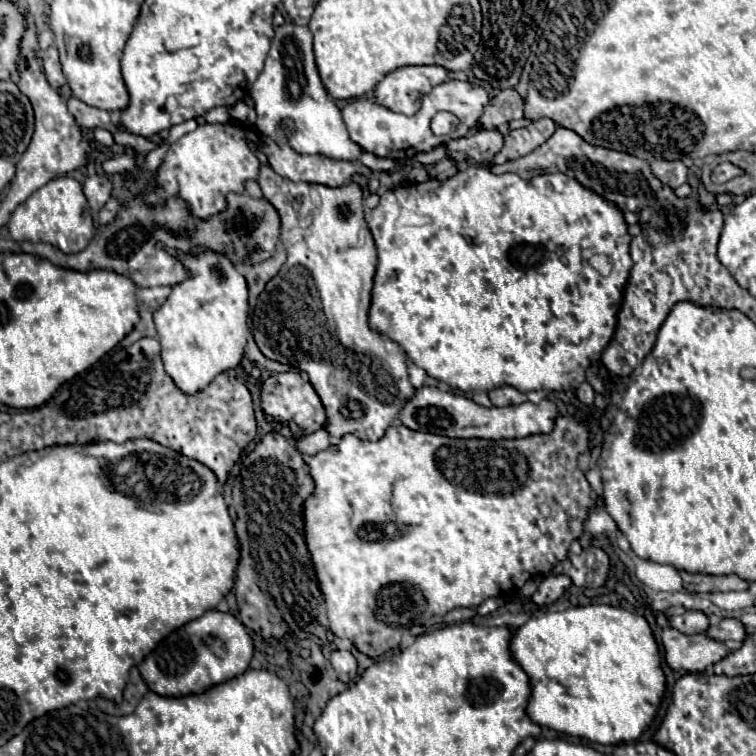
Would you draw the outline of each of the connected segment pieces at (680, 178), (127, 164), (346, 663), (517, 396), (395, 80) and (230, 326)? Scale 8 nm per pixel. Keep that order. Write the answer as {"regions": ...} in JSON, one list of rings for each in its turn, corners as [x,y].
{"regions":[[[[653,160],[651,170],[663,184],[669,184],[671,188],[677,188],[687,182],[687,166],[681,160]]],[[[127,152],[119,158],[105,160],[101,166],[103,166],[105,174],[125,174],[125,172],[131,172],[135,168],[135,156],[131,152]]],[[[333,650],[329,662],[333,664],[333,668],[339,674],[341,682],[351,682],[357,674],[357,660],[349,650]]],[[[501,386],[501,388],[495,388],[487,394],[489,394],[493,406],[513,406],[513,404],[521,404],[527,400],[527,396],[519,390],[515,390],[513,386]]],[[[405,66],[387,74],[373,90],[373,98],[379,106],[393,112],[413,116],[421,104],[421,96],[431,92],[437,84],[447,80],[445,68],[437,66]]],[[[165,248],[165,250],[181,260],[189,276],[171,288],[171,294],[167,296],[167,300],[153,314],[155,328],[159,334],[159,342],[161,342],[161,358],[165,364],[165,372],[173,378],[173,382],[183,392],[199,392],[219,372],[229,372],[237,368],[243,358],[243,348],[245,348],[247,334],[249,334],[247,282],[245,282],[245,276],[239,272],[239,268],[231,262],[227,254],[219,254],[211,250],[203,250],[199,254],[185,254],[177,248]]]]}

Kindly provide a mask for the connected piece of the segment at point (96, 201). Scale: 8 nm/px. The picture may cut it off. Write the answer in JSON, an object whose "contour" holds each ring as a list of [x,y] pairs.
{"contour":[[[89,176],[83,184],[83,194],[91,206],[91,212],[99,212],[111,198],[111,182],[105,176]]]}

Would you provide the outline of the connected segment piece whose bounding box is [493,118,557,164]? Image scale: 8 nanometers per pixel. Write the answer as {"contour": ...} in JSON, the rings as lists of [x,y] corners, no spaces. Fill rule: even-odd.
{"contour":[[[547,118],[531,122],[529,126],[521,128],[521,130],[513,130],[505,136],[505,146],[503,150],[493,158],[493,164],[505,164],[509,160],[517,160],[529,152],[533,152],[535,148],[539,148],[553,132],[555,132],[555,124]]]}

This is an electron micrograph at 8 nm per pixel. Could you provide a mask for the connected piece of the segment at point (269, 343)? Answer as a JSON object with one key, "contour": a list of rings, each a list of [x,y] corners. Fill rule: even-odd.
{"contour":[[[261,166],[259,186],[265,200],[279,212],[283,244],[287,248],[287,262],[281,266],[279,274],[267,282],[263,294],[257,300],[253,312],[255,342],[267,358],[299,368],[309,376],[315,392],[325,402],[325,430],[331,436],[341,438],[345,434],[355,434],[361,440],[379,440],[397,418],[399,410],[413,398],[415,388],[409,382],[403,348],[387,336],[377,334],[369,326],[367,312],[371,304],[377,250],[363,218],[363,192],[355,184],[341,188],[325,188],[305,182],[297,184],[285,180],[283,176],[277,176],[271,166]],[[339,380],[349,382],[349,392],[345,396],[335,394]]]}

